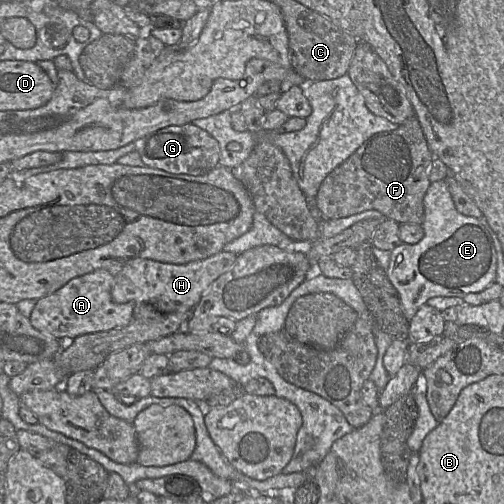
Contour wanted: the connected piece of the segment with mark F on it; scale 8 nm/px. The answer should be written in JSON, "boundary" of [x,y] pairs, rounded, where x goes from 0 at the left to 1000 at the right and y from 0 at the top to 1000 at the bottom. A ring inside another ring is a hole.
{"boundary":[[[825,230],[784,258],[738,270],[637,363],[627,411],[639,437],[748,417],[792,444],[839,444],[841,391],[855,367],[851,345],[861,313]]]}

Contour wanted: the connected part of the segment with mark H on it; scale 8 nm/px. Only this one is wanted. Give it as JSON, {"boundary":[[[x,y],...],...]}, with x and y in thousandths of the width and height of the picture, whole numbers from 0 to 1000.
{"boundary":[[[437,498],[413,512],[351,526],[298,514],[270,512],[250,520],[226,552],[220,575],[230,601],[284,601],[298,595],[325,597],[325,627],[341,619],[379,621],[419,562],[454,538],[470,506]]]}

